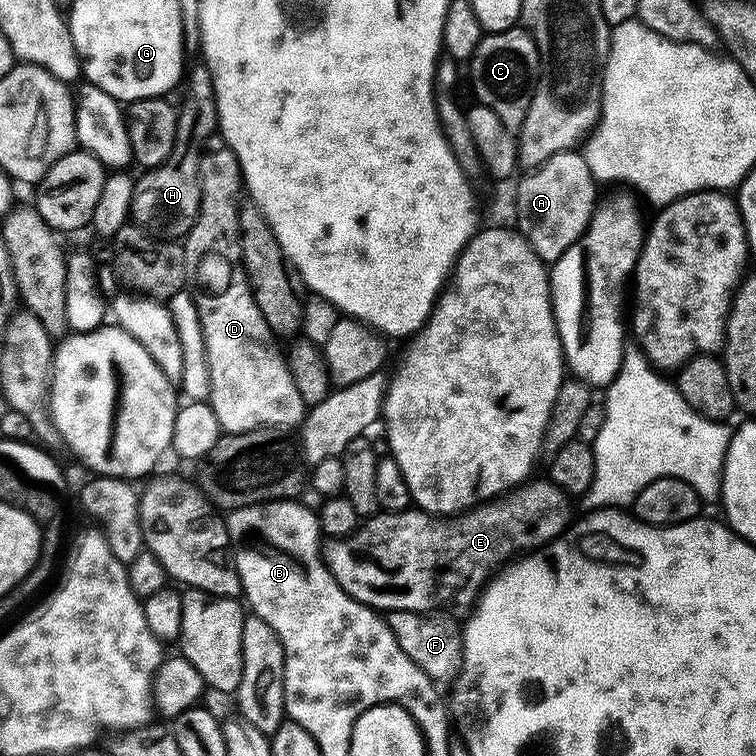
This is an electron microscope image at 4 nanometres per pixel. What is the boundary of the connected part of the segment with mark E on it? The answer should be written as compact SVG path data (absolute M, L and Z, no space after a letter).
M547 478L536 479L529 479L511 492L485 502L457 518L437 518L423 510L381 511L375 516L367 517L351 540L334 540L327 545L328 569L339 582L340 589L359 604L367 604L373 610L428 614L440 610L436 608L443 604L457 604L458 607L467 609L475 605L485 585L513 557L539 549L567 529L570 523L570 502L566 494Z

